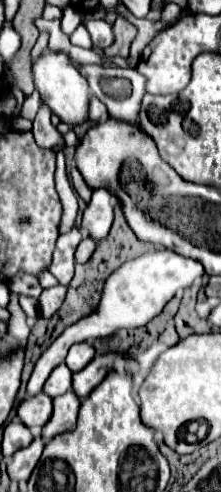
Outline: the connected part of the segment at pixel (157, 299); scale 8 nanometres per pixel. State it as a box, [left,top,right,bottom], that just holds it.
[27,249,203,397]

